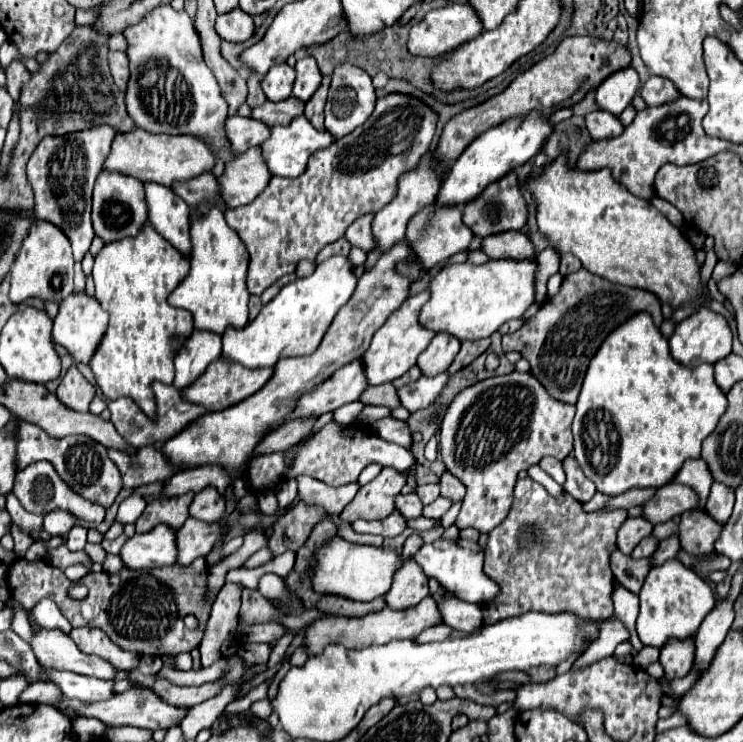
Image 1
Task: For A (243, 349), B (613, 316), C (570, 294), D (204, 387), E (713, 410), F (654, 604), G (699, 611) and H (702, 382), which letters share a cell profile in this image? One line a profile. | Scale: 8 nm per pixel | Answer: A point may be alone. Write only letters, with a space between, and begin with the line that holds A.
A
B C
D
E H
F G

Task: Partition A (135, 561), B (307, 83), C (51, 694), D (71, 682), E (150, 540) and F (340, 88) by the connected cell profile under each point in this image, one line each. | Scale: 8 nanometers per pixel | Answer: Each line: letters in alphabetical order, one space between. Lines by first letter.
A E
B
C
D
F

